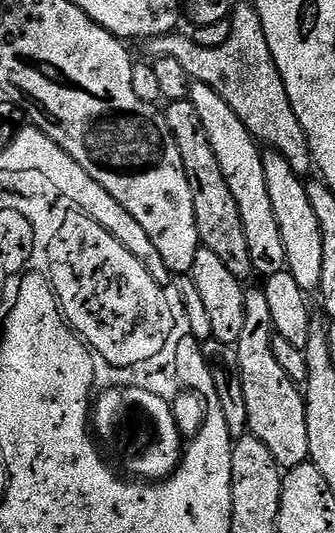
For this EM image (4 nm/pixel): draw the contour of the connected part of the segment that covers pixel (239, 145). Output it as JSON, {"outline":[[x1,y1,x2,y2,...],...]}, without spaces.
{"outline":[[193,81,192,89,188,93,188,100,194,103,194,108,198,111,198,116,202,118,202,123,206,126,206,135,210,139,210,147,214,147,214,156,218,158,218,167,222,167,222,176,226,179,231,193,234,195,234,203,238,203,238,212,242,215,242,227,246,227,246,243,250,247,250,263,252,264,253,274,267,279,270,275,278,275,285,272,288,268,286,263,286,250,282,247,282,235,278,232,278,219,274,219,274,206,270,204,270,195,266,191,266,171,262,171,262,159,264,153,261,146,246,131,246,123,234,115,234,111,214,91,214,87,206,87,206,83]]}

